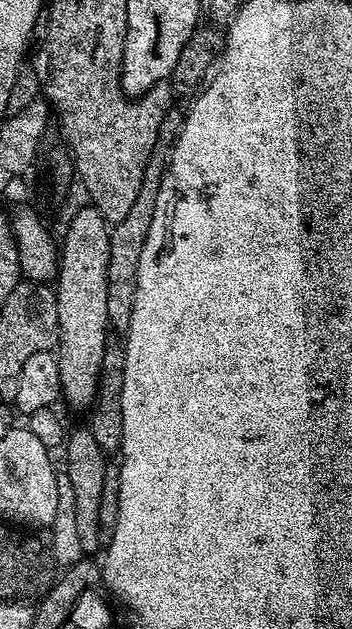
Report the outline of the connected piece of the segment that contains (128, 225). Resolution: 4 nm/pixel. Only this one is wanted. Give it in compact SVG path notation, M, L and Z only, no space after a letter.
M177 111L166 113L163 123L159 127L155 147L144 168L143 183L135 197L135 204L128 212L126 219L116 222L110 230L109 259L108 259L108 295L107 313L110 328L126 332L130 325L130 313L133 310L133 302L129 299L129 289L134 289L137 279L139 255L142 253L143 243L146 241L147 231L150 229L150 219L154 213L154 203L161 190L162 177L169 162L169 152L177 141L177 133L181 129L183 117Z

